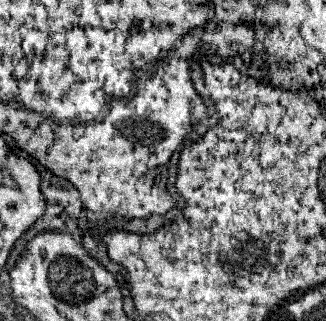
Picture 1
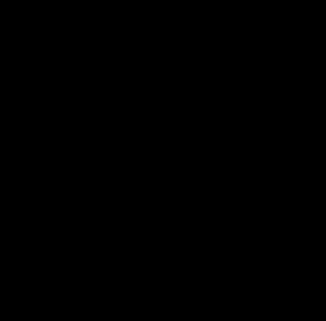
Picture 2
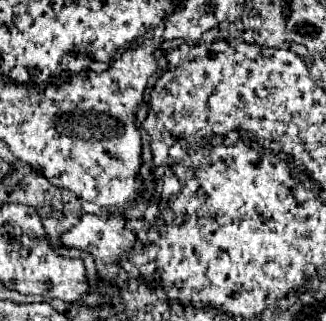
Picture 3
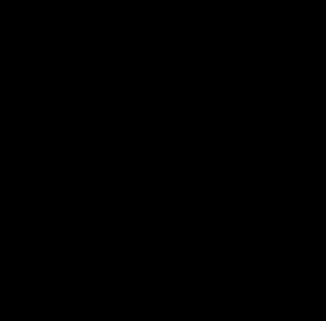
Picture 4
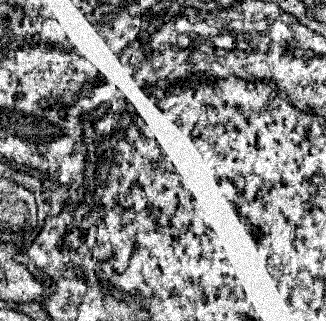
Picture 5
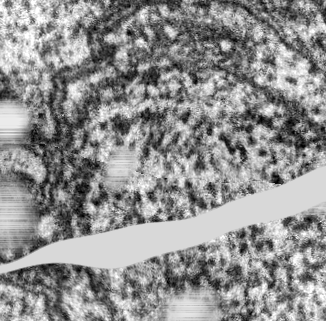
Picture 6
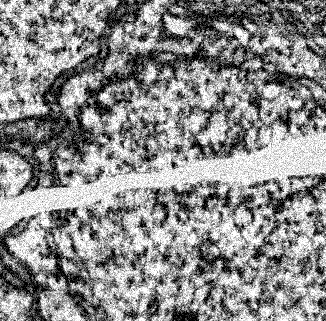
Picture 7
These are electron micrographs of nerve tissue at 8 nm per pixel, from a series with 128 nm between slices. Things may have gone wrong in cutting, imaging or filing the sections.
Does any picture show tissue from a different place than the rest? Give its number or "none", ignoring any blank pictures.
none

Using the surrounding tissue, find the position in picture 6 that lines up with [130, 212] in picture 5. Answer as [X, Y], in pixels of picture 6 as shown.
[145, 211]

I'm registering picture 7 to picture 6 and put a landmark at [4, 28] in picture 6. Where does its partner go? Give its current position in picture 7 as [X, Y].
[20, 38]

